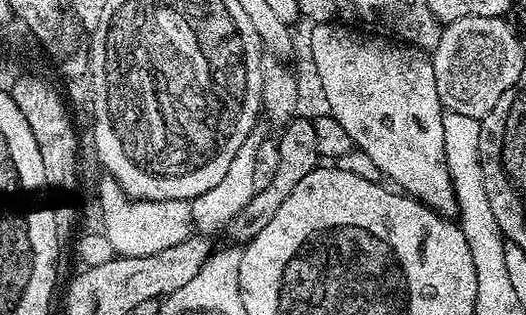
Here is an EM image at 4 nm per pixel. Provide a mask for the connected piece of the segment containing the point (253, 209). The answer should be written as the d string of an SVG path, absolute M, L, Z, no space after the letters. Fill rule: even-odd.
M298 115L284 126L280 133L281 137L279 136L277 141L279 167L275 167L275 175L271 178L271 184L268 187L263 187L263 191L254 193L251 203L247 203L247 207L243 207L237 212L227 226L227 232L235 240L241 241L237 243L247 243L251 239L255 239L255 235L259 235L259 231L263 231L263 227L267 227L267 223L271 223L275 211L279 211L279 207L283 207L287 195L291 195L291 191L295 191L295 187L303 179L303 175L318 168L317 136L313 121L310 118L307 119L304 115Z

